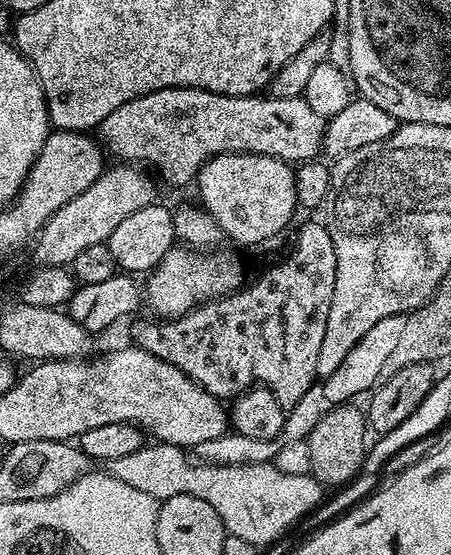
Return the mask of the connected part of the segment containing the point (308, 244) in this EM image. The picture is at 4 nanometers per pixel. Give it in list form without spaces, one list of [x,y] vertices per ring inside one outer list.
[[[324,223],[303,225],[298,230],[297,237],[293,240],[293,249],[278,264],[271,265],[266,272],[259,273],[252,280],[253,277],[237,291],[230,292],[228,296],[218,296],[215,300],[206,300],[205,303],[198,304],[196,308],[193,308],[190,312],[184,312],[181,316],[149,319],[150,321],[134,319],[132,321],[132,323],[134,322],[132,343],[138,348],[155,354],[155,358],[183,370],[183,374],[187,374],[200,388],[207,390],[207,394],[211,394],[217,400],[232,402],[241,393],[249,391],[254,386],[260,386],[271,390],[271,394],[275,394],[275,398],[281,403],[282,408],[286,410],[293,408],[298,402],[310,395],[308,392],[312,388],[314,391],[315,381],[318,379],[319,346],[323,346],[323,334],[327,334],[327,314],[331,310],[331,298],[335,294],[335,246],[331,243],[331,234],[328,227]]]

